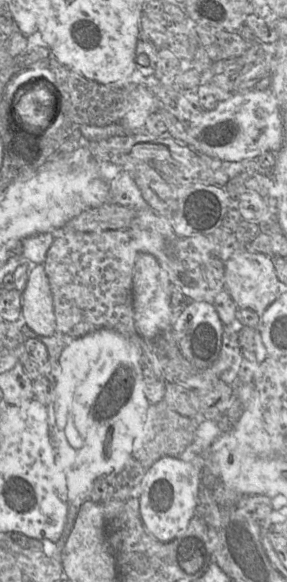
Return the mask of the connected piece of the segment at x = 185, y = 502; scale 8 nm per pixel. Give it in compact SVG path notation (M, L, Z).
M164 457L144 473L139 501L140 516L147 532L159 542L170 542L187 530L199 501L197 469L179 457Z

